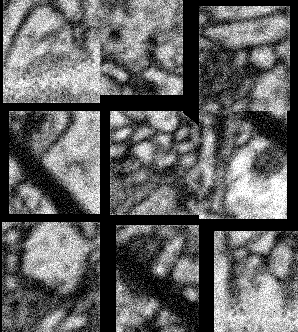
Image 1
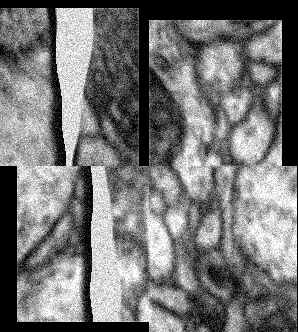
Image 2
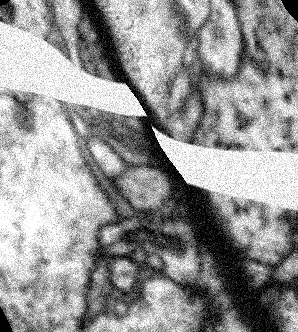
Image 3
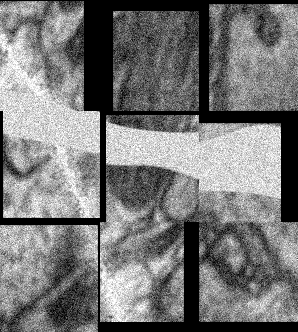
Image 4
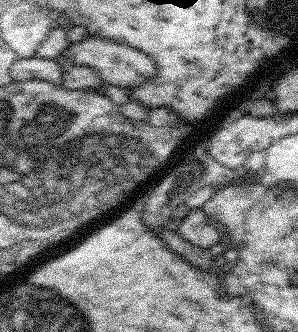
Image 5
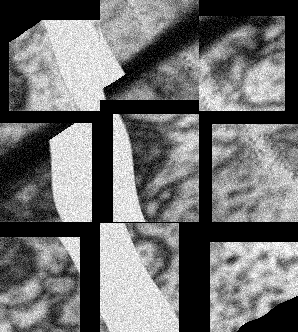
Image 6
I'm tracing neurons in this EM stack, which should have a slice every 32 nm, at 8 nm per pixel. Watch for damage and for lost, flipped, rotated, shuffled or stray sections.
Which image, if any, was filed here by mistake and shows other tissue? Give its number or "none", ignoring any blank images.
1

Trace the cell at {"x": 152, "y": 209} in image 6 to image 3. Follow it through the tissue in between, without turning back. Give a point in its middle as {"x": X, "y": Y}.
{"x": 180, "y": 96}

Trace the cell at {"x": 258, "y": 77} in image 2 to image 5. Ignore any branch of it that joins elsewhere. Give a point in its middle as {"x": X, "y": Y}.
{"x": 57, "y": 43}

